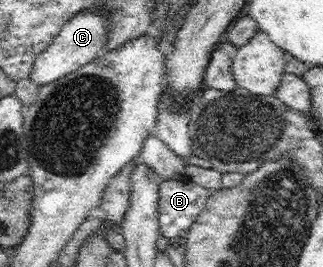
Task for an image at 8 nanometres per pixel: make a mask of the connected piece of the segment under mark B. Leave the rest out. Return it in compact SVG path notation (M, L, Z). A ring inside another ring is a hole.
M186 175L178 180L160 180L158 233L168 239L185 239L213 193L214 191L192 182Z

